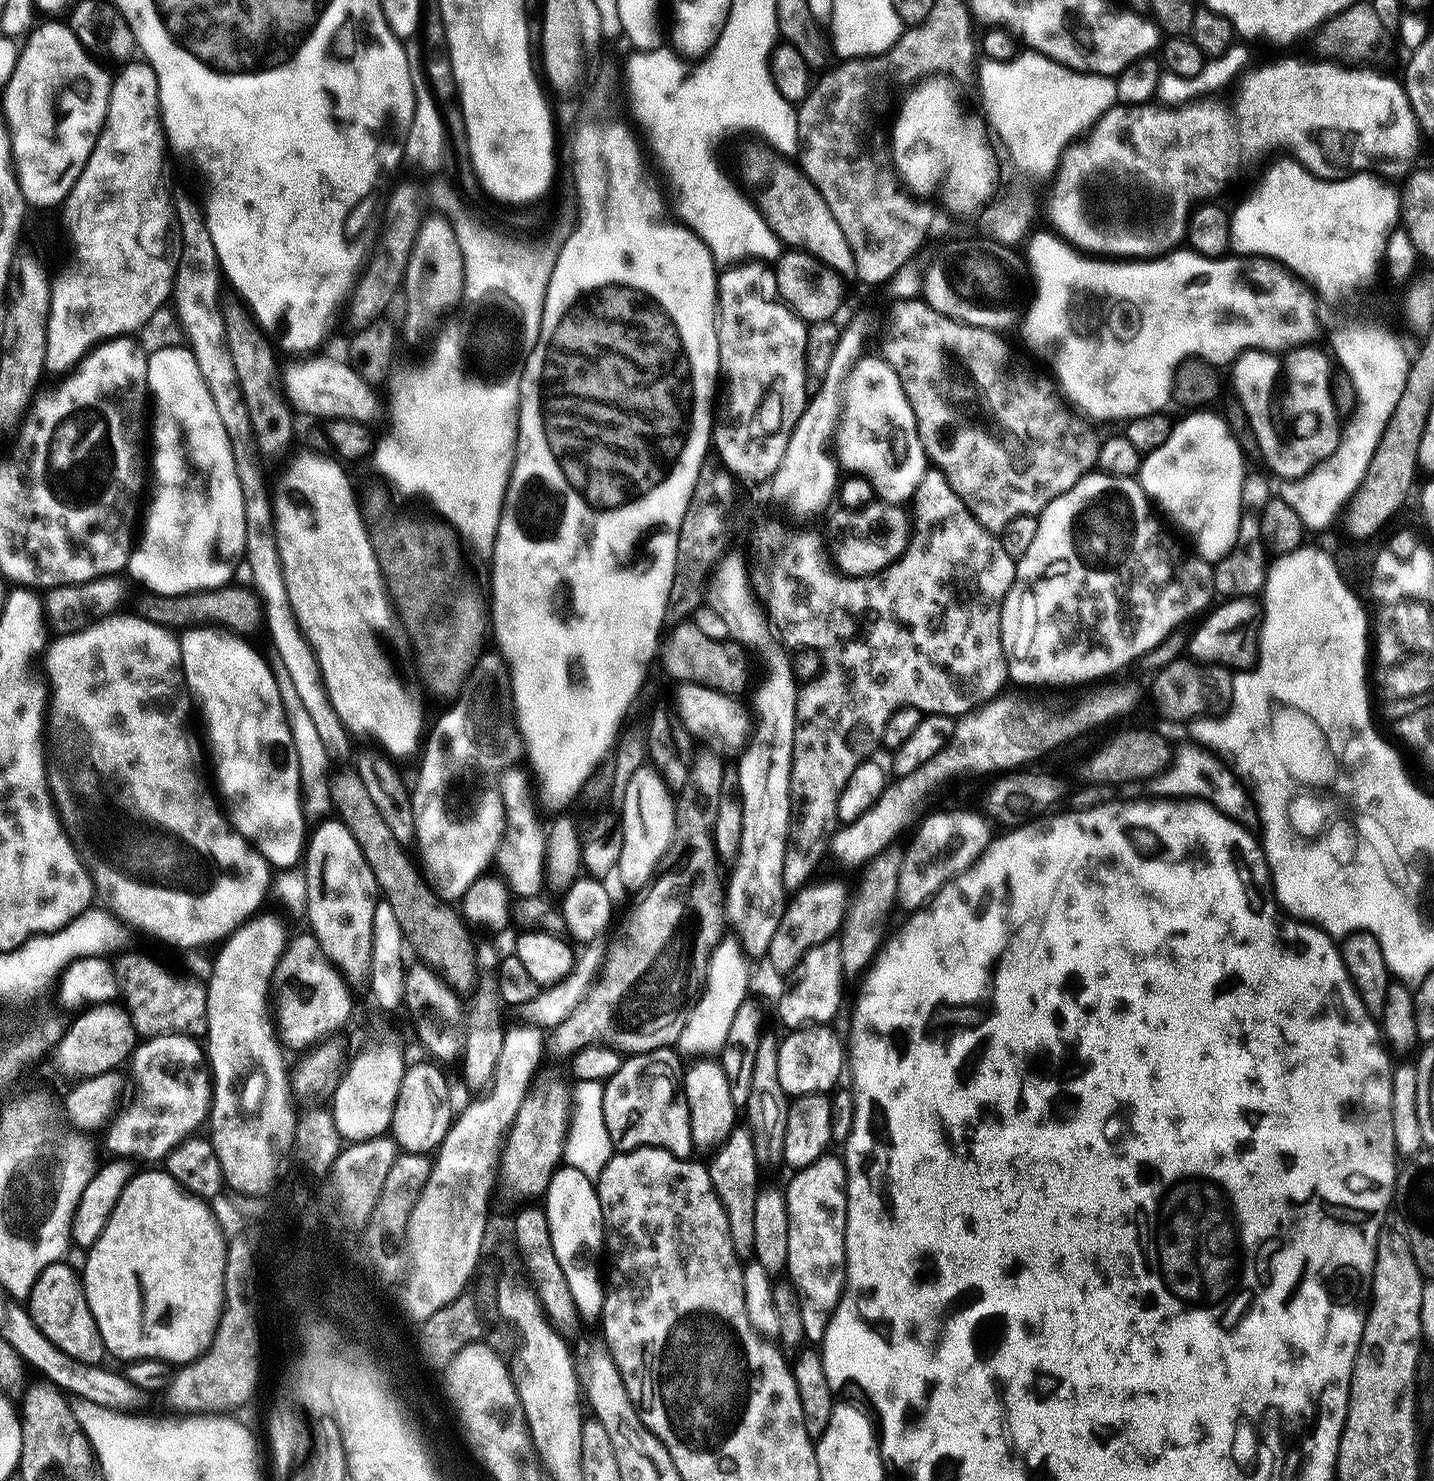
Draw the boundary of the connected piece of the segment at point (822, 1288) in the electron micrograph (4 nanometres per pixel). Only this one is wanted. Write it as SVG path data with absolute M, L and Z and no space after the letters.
M839 1155L819 1156L810 1166L791 1173L792 1181L783 1189L788 1225L787 1279L800 1296L802 1330L809 1345L823 1341L832 1312L844 1294L846 1283L846 1218L848 1217L848 1172Z

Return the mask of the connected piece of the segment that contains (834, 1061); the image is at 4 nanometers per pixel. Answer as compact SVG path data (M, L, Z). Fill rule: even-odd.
M814 1024L797 1028L780 1040L778 1050L778 1082L782 1082L784 1095L789 1098L828 1094L841 1083L840 1075L846 1072L846 1044L832 1033L831 1027Z

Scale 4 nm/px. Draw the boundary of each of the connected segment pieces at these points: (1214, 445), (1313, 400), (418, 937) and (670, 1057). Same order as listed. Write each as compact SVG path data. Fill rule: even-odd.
M1192 410L1184 414L1177 424L1175 421L1169 427L1166 439L1141 459L1138 479L1149 501L1161 513L1164 511L1192 539L1191 547L1195 555L1215 562L1227 552L1231 552L1242 536L1240 512L1242 513L1244 508L1242 482L1246 475L1246 467L1244 468L1244 452L1240 449L1243 448L1241 441L1237 440L1236 435L1228 428L1228 421L1223 415L1216 413L1215 416L1208 411L1212 410Z
M1312 347L1290 348L1281 356L1275 352L1249 350L1237 356L1230 368L1233 384L1231 387L1246 410L1248 425L1252 428L1251 439L1256 440L1257 446L1260 447L1260 456L1265 464L1263 467L1273 477L1281 476L1279 479L1284 482L1302 479L1306 473L1314 470L1314 466L1330 458L1340 441L1342 420L1337 416L1332 401L1334 364L1325 349L1324 353L1322 349Z
M335 769L329 777L328 786L335 815L350 830L350 834L354 834L354 842L358 842L374 874L379 895L394 909L394 915L398 917L398 926L402 926L411 951L413 948L420 955L417 957L429 968L437 969L456 993L471 993L476 987L478 971L476 952L473 941L469 941L469 927L462 919L461 913L452 909L455 907L441 902L439 897L429 890L421 871L412 866L405 845L400 844L398 838L394 838L390 826L386 826L386 821L382 819L382 814L378 814L378 806L374 806L361 776L355 769Z
M675 1047L629 1055L608 1080L603 1081L602 1114L616 1152L636 1148L665 1148L680 1160L693 1155L690 1110L684 1097L682 1056Z

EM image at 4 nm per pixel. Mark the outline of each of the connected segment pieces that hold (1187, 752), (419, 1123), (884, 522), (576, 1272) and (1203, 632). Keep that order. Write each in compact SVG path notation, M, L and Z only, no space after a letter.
M1188 742L1184 749L1177 751L1172 757L1165 772L1161 772L1150 781L1147 781L1153 797L1161 800L1186 800L1195 798L1213 804L1222 814L1226 814L1234 822L1249 830L1259 829L1260 814L1252 800L1252 794L1241 784L1235 772L1216 755L1215 752L1196 742Z
M409 1063L402 1074L402 1086L398 1086L398 1102L394 1102L394 1118L390 1135L404 1152L432 1154L439 1149L440 1143L446 1138L454 1119L454 1111L450 1106L449 1079L444 1078L443 1072L432 1064Z
M879 498L861 508L837 507L836 513L828 520L828 532L826 531L830 541L830 555L836 567L846 576L875 576L884 568L889 568L908 549L908 542L914 531L913 521L904 510L901 505L887 504Z
M561 1166L550 1178L550 1186L542 1197L542 1207L550 1222L550 1242L554 1242L554 1254L562 1266L562 1274L566 1274L577 1313L581 1317L595 1319L604 1308L606 1291L602 1279L602 1260L600 1264L600 1251L603 1253L606 1248L604 1219L596 1185L586 1178L586 1174L582 1174L582 1170Z
M1228 598L1218 604L1199 621L1201 624L1193 630L1192 636L1190 632L1186 640L1187 655L1197 664L1221 664L1229 670L1243 670L1258 655L1257 601L1252 598Z

